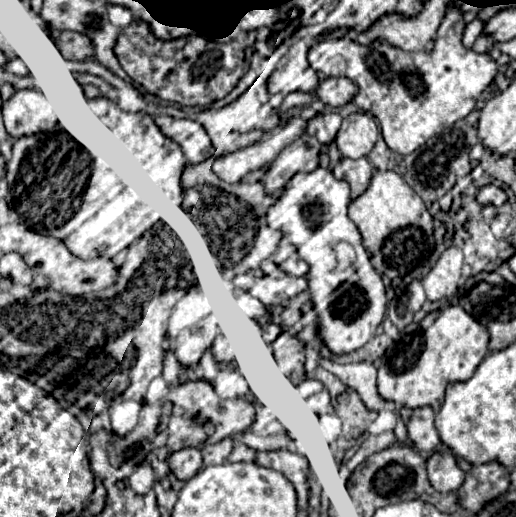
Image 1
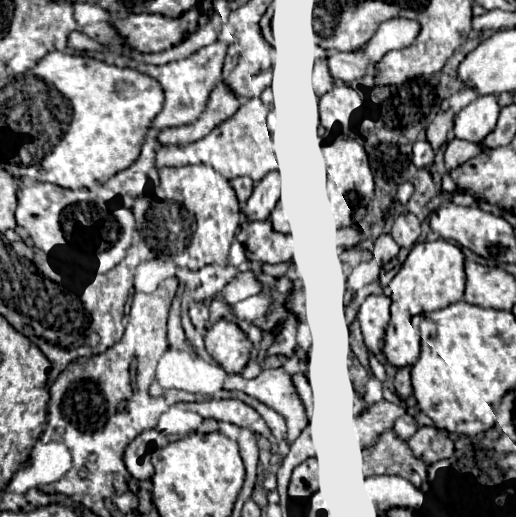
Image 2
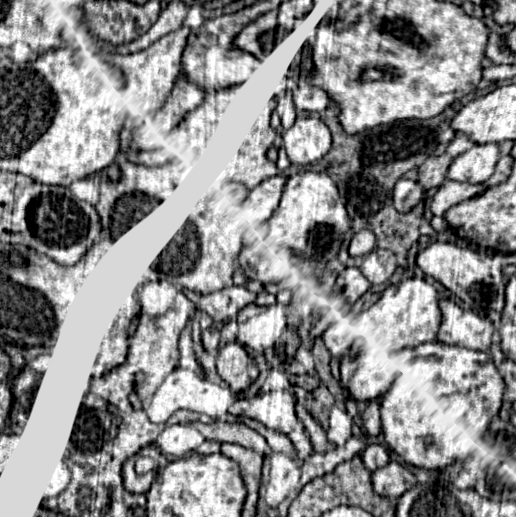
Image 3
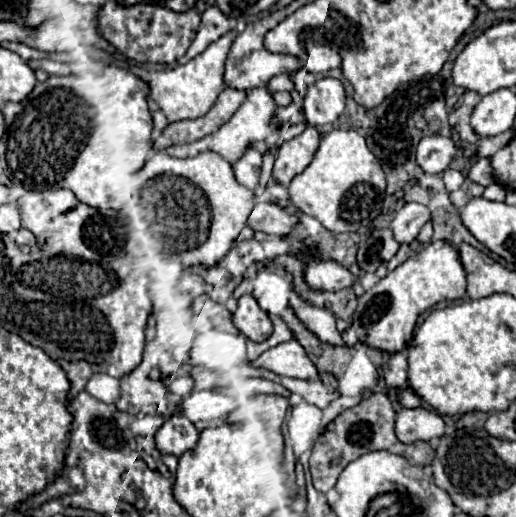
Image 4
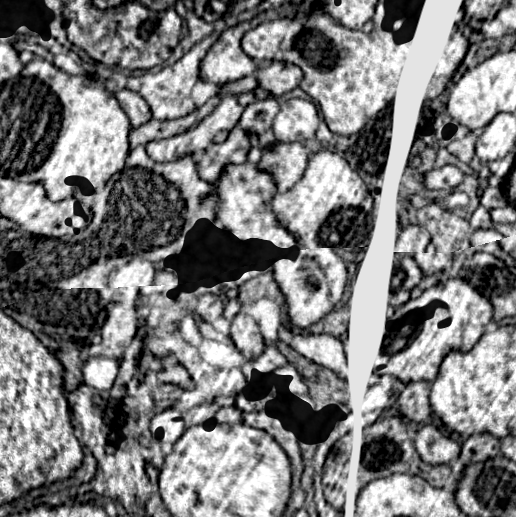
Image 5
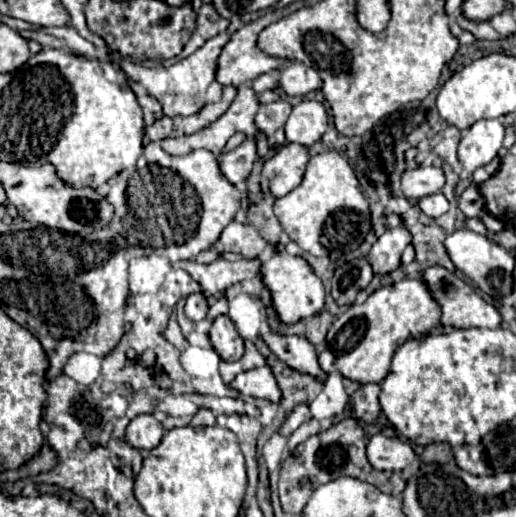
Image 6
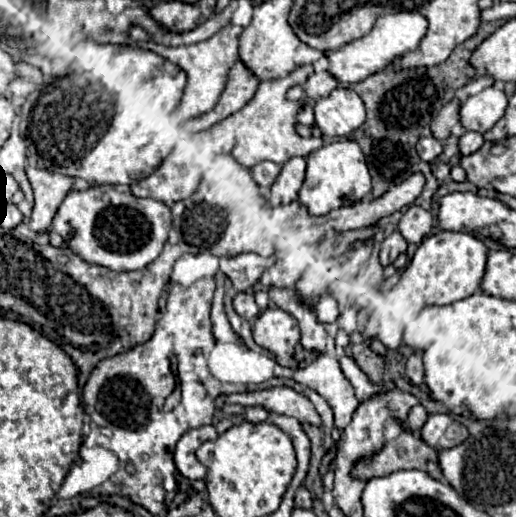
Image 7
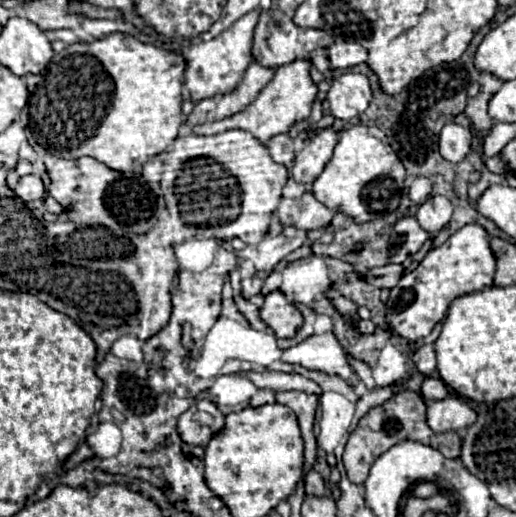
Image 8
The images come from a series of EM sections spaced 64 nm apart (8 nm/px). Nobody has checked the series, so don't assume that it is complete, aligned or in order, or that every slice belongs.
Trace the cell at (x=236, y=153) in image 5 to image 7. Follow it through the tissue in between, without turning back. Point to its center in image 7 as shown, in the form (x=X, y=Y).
(x=267, y=173)

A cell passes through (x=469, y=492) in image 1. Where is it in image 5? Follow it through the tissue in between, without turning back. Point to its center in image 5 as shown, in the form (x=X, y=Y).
(x=481, y=447)

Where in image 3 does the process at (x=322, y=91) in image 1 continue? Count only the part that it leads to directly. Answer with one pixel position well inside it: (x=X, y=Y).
(x=306, y=98)

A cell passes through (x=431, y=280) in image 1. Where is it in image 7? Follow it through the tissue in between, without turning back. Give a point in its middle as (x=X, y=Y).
(x=415, y=226)

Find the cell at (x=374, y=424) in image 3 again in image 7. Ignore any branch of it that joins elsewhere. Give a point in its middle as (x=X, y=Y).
(x=415, y=364)

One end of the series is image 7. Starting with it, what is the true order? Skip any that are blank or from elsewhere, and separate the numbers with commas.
7, 2, 3, 8, 4, 6, 5, 1

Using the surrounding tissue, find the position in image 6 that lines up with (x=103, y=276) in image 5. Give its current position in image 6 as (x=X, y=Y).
(x=124, y=275)

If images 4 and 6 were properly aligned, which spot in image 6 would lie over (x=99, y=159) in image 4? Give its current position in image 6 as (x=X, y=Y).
(x=83, y=134)

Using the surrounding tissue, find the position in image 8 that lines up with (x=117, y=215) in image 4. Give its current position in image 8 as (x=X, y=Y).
(x=140, y=182)

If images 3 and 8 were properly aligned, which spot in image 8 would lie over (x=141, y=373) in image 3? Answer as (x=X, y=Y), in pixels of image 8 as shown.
(x=185, y=326)

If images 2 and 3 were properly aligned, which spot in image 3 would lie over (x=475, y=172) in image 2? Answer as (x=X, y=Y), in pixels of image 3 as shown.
(x=462, y=211)

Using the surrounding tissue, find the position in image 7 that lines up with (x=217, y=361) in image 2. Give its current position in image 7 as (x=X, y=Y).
(x=266, y=353)

